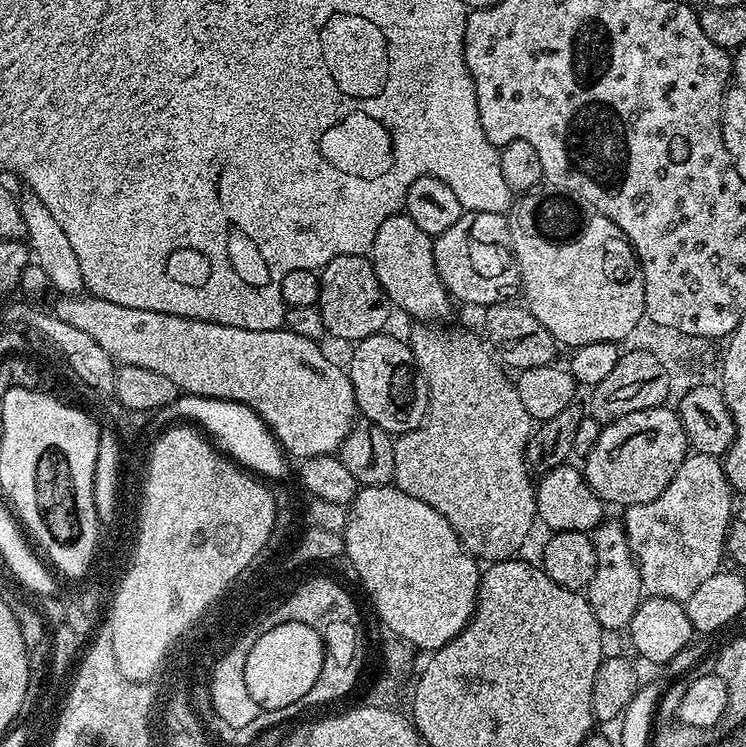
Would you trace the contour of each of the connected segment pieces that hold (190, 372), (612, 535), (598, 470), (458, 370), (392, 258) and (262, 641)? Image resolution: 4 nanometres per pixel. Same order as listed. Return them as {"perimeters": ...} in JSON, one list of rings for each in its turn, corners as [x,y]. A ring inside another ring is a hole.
{"perimeters":[[[[91,294],[61,295],[59,299],[54,307],[55,315],[60,316],[62,322],[70,322],[70,326],[90,334],[90,338],[94,338],[94,342],[98,342],[98,346],[102,346],[102,350],[106,350],[117,365],[129,364],[142,366],[142,370],[154,370],[170,378],[181,393],[248,404],[273,433],[285,453],[292,458],[297,456],[297,461],[333,455],[358,419],[354,390],[348,381],[347,371],[341,365],[339,368],[320,349],[321,345],[310,338],[298,338],[298,334],[287,330],[242,330],[165,312],[134,310],[134,306],[118,306],[118,302],[106,302],[106,298]]],[[[605,518],[591,533],[594,546],[594,578],[590,578],[586,595],[590,602],[590,610],[594,610],[594,618],[598,618],[604,631],[627,629],[634,618],[641,600],[645,599],[644,583],[632,556],[632,547],[624,529],[623,519]]],[[[668,407],[634,410],[634,414],[626,414],[626,418],[618,418],[601,427],[593,449],[582,460],[584,476],[601,500],[609,505],[620,504],[619,506],[654,502],[654,498],[658,498],[658,494],[662,494],[662,490],[670,486],[670,478],[678,474],[678,466],[682,466],[682,462],[690,454],[690,445],[680,421],[679,411],[675,407]]],[[[416,328],[410,335],[412,345],[412,359],[414,368],[420,371],[424,384],[428,387],[428,413],[420,425],[409,427],[407,432],[399,433],[395,437],[392,449],[394,450],[394,474],[392,475],[394,487],[410,494],[410,498],[418,498],[418,502],[426,502],[426,506],[434,506],[446,522],[458,534],[460,544],[465,552],[475,556],[480,562],[495,562],[515,557],[519,553],[522,542],[526,540],[526,534],[530,532],[530,526],[538,517],[536,515],[536,484],[529,464],[525,460],[528,440],[534,431],[534,421],[530,414],[526,414],[526,406],[522,406],[522,398],[518,398],[513,377],[498,363],[497,357],[486,347],[485,341],[479,335],[472,332],[463,332],[460,328]]],[[[406,214],[386,218],[386,222],[378,226],[378,234],[374,234],[374,246],[370,253],[374,274],[378,274],[378,282],[389,301],[395,307],[397,304],[408,316],[448,316],[454,307],[452,297],[438,278],[432,242],[433,237],[418,230]]],[[[286,622],[267,630],[250,647],[245,662],[246,687],[263,711],[282,710],[282,706],[298,702],[302,694],[310,691],[323,665],[324,642],[320,635],[301,622]]]]}

